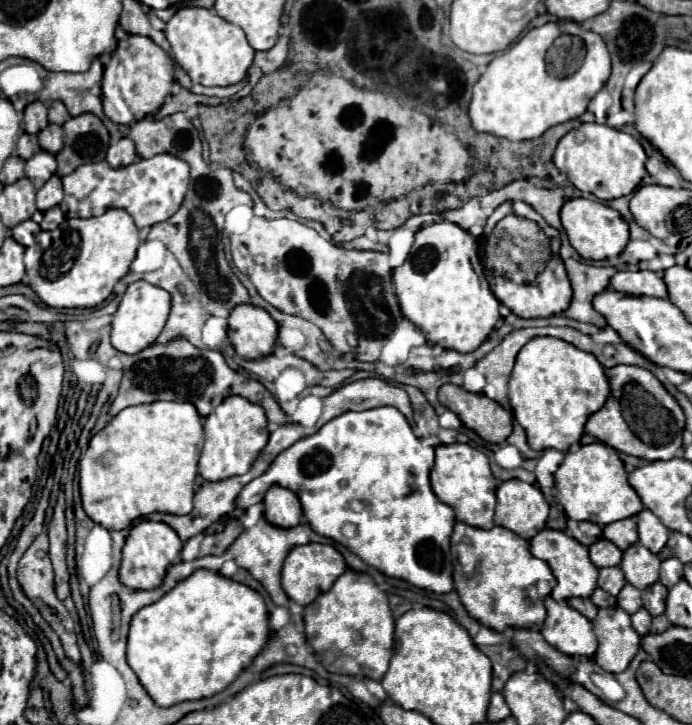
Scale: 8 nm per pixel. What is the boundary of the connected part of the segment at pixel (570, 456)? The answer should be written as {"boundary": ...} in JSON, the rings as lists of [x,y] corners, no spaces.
{"boundary":[[[605,443],[581,445],[577,451],[567,453],[565,461],[555,471],[555,489],[567,517],[575,521],[609,525],[613,521],[633,517],[643,509],[639,495],[627,483],[627,471],[619,453]]]}

